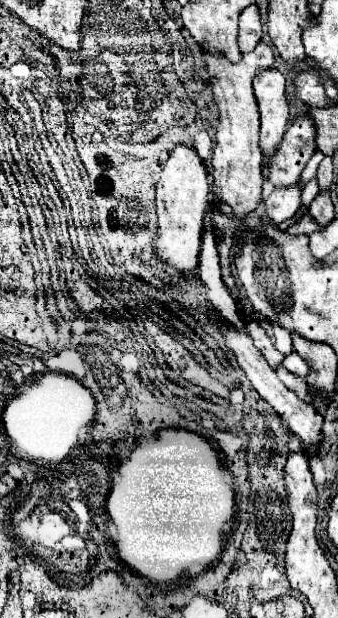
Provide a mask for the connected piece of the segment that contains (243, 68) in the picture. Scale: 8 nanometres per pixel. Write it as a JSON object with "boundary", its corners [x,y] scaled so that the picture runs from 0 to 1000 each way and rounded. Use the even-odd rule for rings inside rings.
{"boundary":[[[763,70],[757,83],[728,86],[716,102],[680,102],[675,95],[633,95],[627,89],[604,89],[604,102],[615,108],[615,118],[633,125],[627,131],[627,147],[633,147],[633,163],[645,167],[651,176],[651,199],[639,212],[639,235],[627,248],[627,270],[633,270],[633,299],[639,299],[639,319],[669,325],[692,348],[698,358],[663,374],[663,387],[645,396],[651,406],[651,429],[657,429],[657,451],[675,461],[686,474],[698,474],[698,458],[680,442],[680,422],[686,422],[686,387],[698,374],[716,374],[710,354],[722,354],[740,341],[757,341],[775,328],[775,248],[763,235],[769,222],[769,183],[763,170],[751,160],[751,144],[746,144],[746,128],[757,121],[763,108],[805,108],[811,89],[805,79],[787,70]]]}

